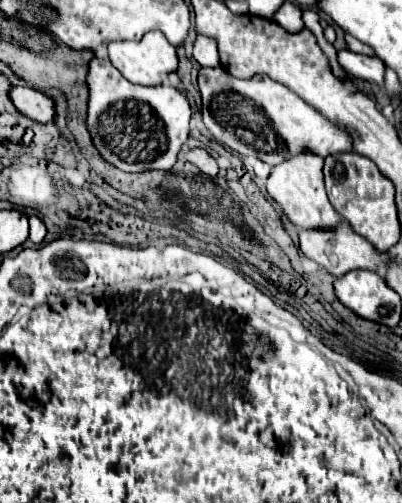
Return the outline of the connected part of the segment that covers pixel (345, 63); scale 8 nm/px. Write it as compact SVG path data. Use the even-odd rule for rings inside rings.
M349 48L337 52L337 62L339 66L353 78L369 78L375 80L377 84L383 84L383 74L385 74L385 64L379 58L369 58L363 54L355 54Z

